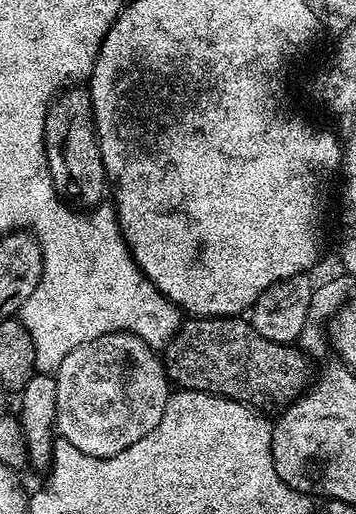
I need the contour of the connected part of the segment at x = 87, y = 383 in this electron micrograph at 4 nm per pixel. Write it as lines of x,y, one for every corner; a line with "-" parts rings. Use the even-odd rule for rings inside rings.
128,332
107,333
74,348
54,376
56,433
66,441
79,442
88,433
89,439
100,445
104,433
112,433
123,447
131,447
142,435
150,435
158,427
172,392
159,354
135,333
-
131,429
132,434
124,437

